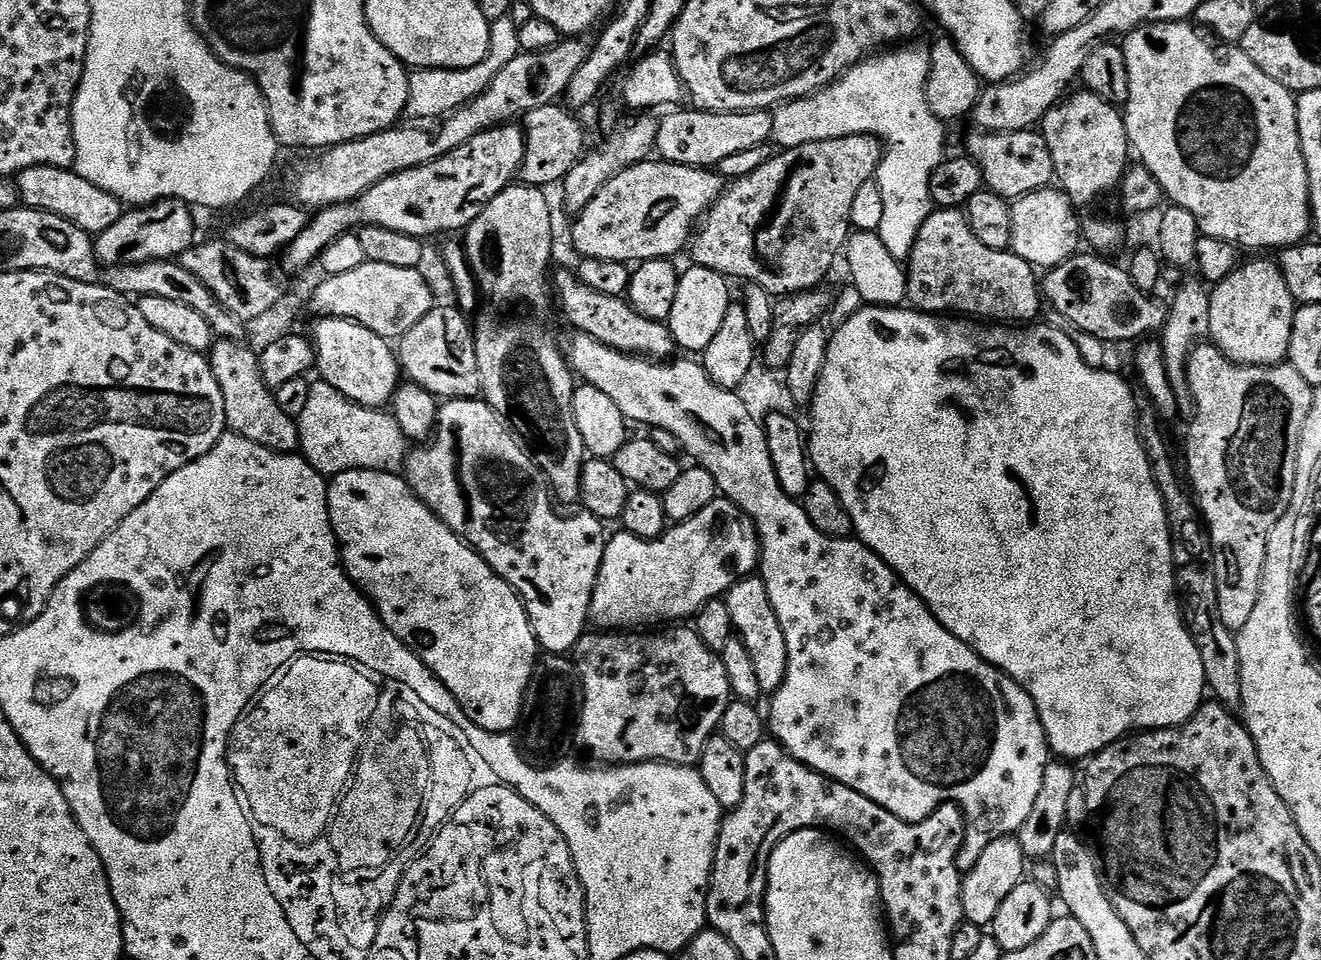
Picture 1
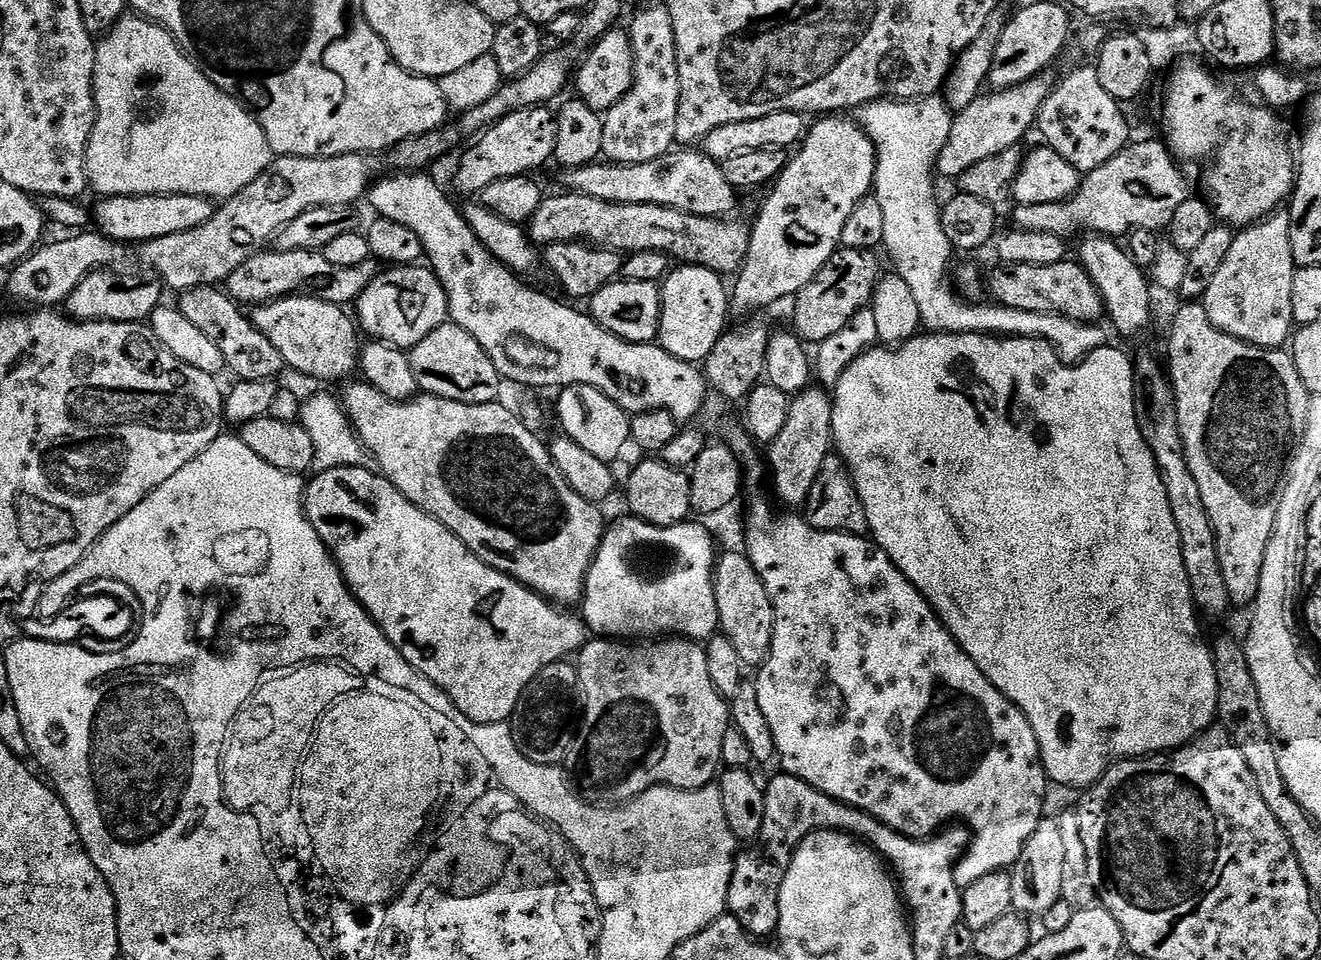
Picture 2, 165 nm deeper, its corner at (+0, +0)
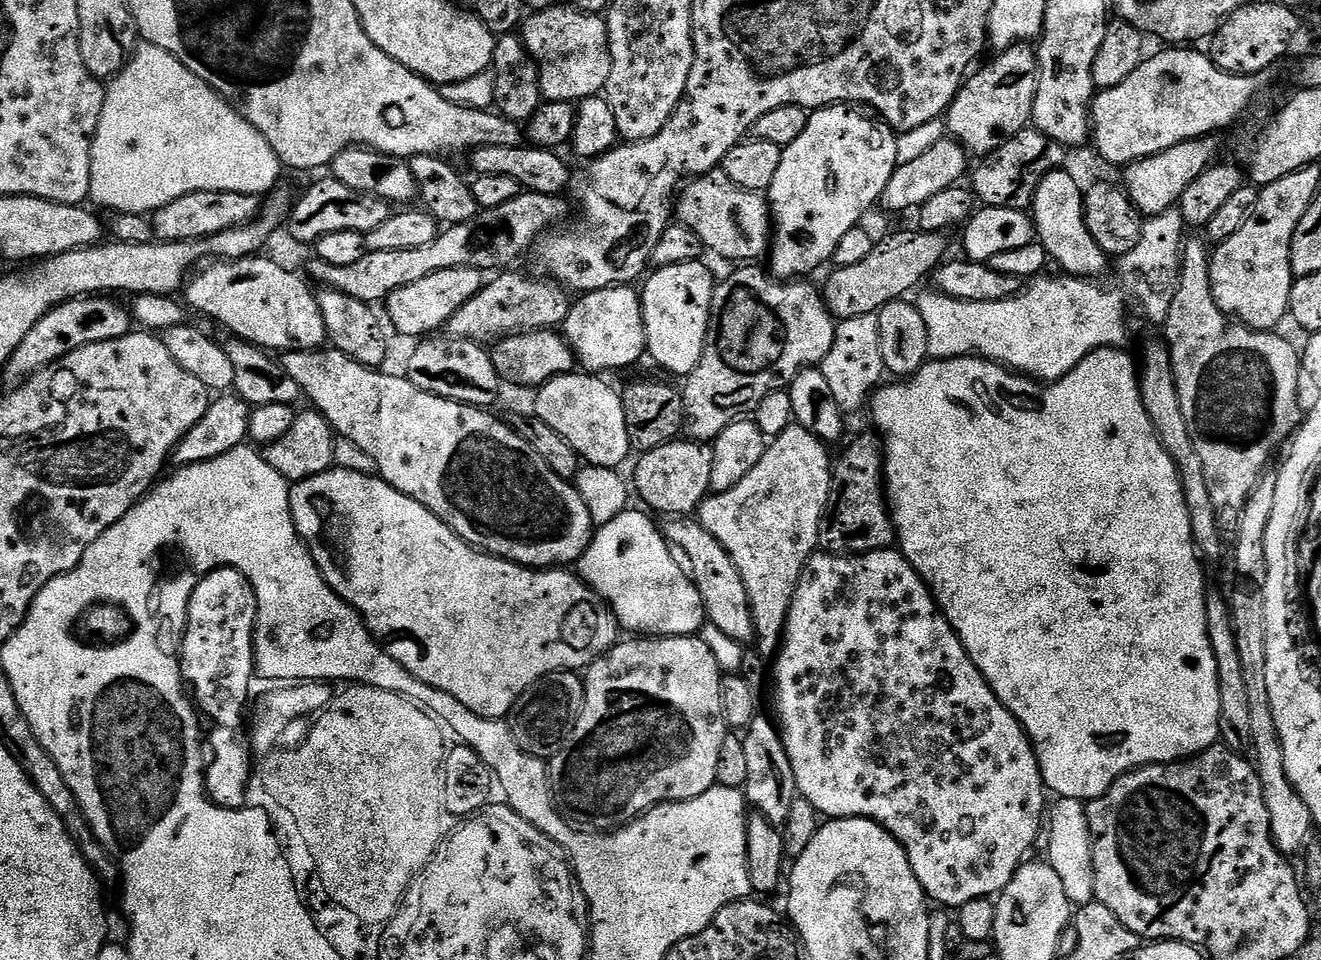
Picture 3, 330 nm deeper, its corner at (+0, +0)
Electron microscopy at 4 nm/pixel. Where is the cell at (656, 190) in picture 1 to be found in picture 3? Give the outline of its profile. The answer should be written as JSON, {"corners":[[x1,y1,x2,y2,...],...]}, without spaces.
{"corners":[[508,270,501,271,496,281,485,283,470,302,466,302,455,314,448,319,447,331,458,340,474,340,477,342,495,342,504,339,505,336,514,336,518,332,538,332,541,330,552,330,563,325,564,319,568,317,570,307,569,293,561,285,551,278,539,278,535,280,532,276,523,276,520,272]]}

